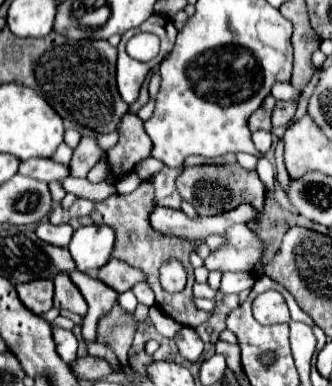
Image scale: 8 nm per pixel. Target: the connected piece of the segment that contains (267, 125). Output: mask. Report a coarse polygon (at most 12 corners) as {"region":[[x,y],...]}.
{"region":[[267,95],[249,117],[251,131],[271,131],[275,99]]}

